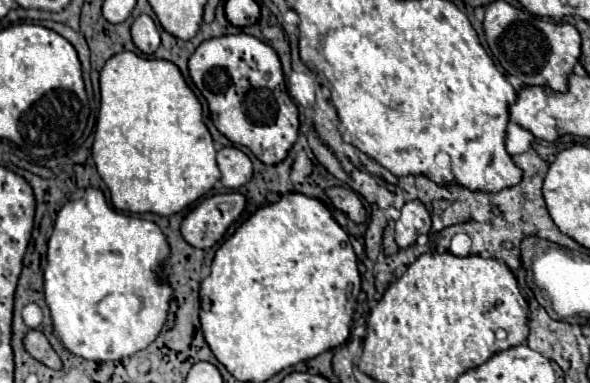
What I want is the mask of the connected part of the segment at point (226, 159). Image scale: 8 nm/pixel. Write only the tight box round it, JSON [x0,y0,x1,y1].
[216,146,252,188]

